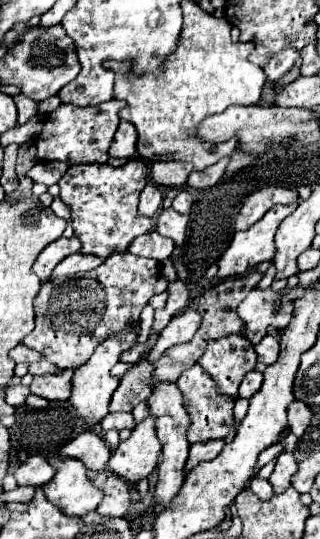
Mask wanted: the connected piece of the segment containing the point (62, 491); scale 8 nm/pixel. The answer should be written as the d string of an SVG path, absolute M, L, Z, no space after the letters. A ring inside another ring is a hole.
M49 458L57 472L51 482L43 484L45 496L65 514L83 518L87 512L95 510L103 498L103 492L93 486L87 476L87 468L81 460L61 460Z

